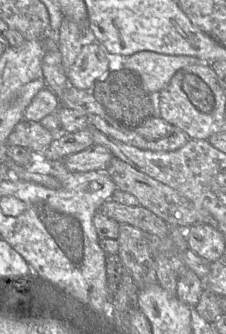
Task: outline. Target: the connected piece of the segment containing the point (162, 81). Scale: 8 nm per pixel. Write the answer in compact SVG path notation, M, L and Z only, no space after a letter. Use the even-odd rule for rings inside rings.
M141 51L126 57L123 67L139 74L145 90L152 94L165 88L178 70L197 63L200 60L192 56Z

